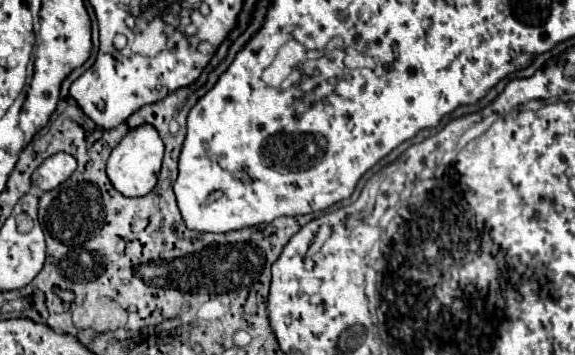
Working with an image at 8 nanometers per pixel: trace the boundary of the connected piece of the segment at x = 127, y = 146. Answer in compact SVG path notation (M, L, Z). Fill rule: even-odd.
M144 123L140 127L128 129L128 133L122 137L122 141L112 149L106 173L112 181L112 185L126 197L142 197L148 191L154 189L162 165L162 155L164 155L164 143L158 135L158 131L150 125Z

